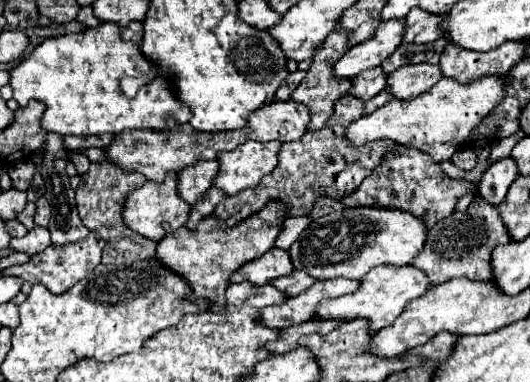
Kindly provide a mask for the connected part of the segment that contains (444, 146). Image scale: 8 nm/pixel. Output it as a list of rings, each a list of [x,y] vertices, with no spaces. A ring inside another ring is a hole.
[[[442,77],[430,91],[416,99],[392,99],[374,113],[360,117],[348,127],[346,137],[356,147],[374,139],[392,139],[400,145],[414,145],[422,153],[428,153],[434,161],[448,161],[456,149],[470,143],[472,129],[476,129],[482,123],[482,117],[486,117],[486,113],[502,101],[506,81],[508,77],[480,77],[478,81],[470,81],[470,85],[458,85],[458,81],[450,81],[450,77]]]

